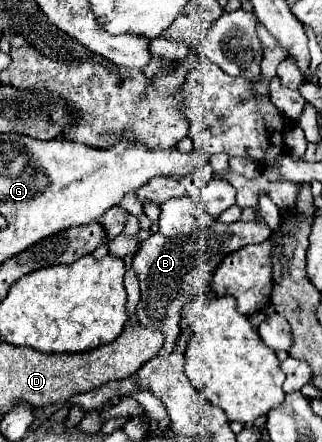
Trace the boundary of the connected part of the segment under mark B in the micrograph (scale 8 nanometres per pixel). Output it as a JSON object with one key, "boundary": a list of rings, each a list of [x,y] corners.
{"boundary":[[[255,219],[251,223],[235,221],[231,225],[215,221],[209,231],[199,231],[191,237],[165,237],[161,233],[151,235],[139,247],[139,253],[133,257],[133,269],[137,271],[141,285],[141,301],[137,305],[137,319],[143,327],[159,329],[165,337],[159,355],[169,355],[175,347],[175,339],[179,337],[179,319],[181,309],[189,303],[197,293],[207,289],[213,269],[221,263],[225,255],[245,247],[249,243],[263,243],[271,235],[269,225],[263,219]]]}

